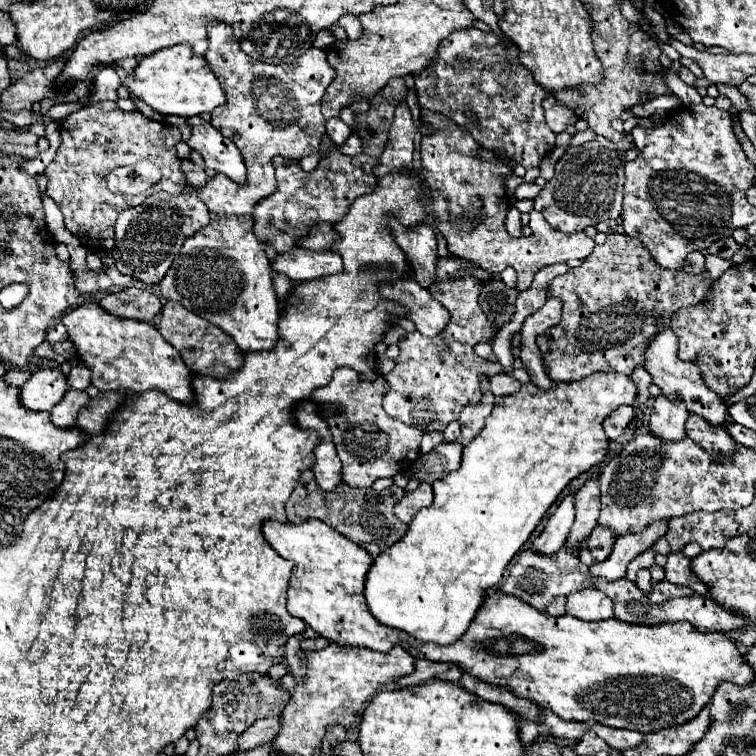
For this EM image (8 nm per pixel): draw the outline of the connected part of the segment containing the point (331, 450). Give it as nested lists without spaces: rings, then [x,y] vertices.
[[[317,447],[315,449],[315,467],[311,469],[317,485],[323,491],[333,491],[341,483],[341,459],[337,457],[335,447]]]

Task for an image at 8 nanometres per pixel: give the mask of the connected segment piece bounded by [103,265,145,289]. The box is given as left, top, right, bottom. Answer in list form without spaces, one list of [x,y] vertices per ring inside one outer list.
[[[103,265],[103,269],[105,269],[105,273],[111,277],[111,281],[113,281],[117,287],[129,287],[129,285],[131,285],[131,281],[133,281],[133,285],[137,285],[137,287],[145,289],[145,285],[143,285],[143,283],[139,283],[139,281],[131,279],[129,275],[121,275],[115,267],[107,267],[107,265]]]

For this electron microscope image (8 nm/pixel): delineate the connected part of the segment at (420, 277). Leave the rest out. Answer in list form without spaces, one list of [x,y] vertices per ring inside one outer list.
[[[389,217],[389,223],[393,227],[393,235],[399,243],[399,247],[407,253],[407,261],[415,269],[415,281],[431,289],[431,285],[437,281],[437,239],[435,231],[429,225],[419,225],[413,229],[403,229],[403,225]]]

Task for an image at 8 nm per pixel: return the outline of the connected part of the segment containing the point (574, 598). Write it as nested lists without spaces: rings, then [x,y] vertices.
[[[581,589],[567,595],[567,615],[583,621],[601,621],[613,617],[611,599],[599,589]]]

